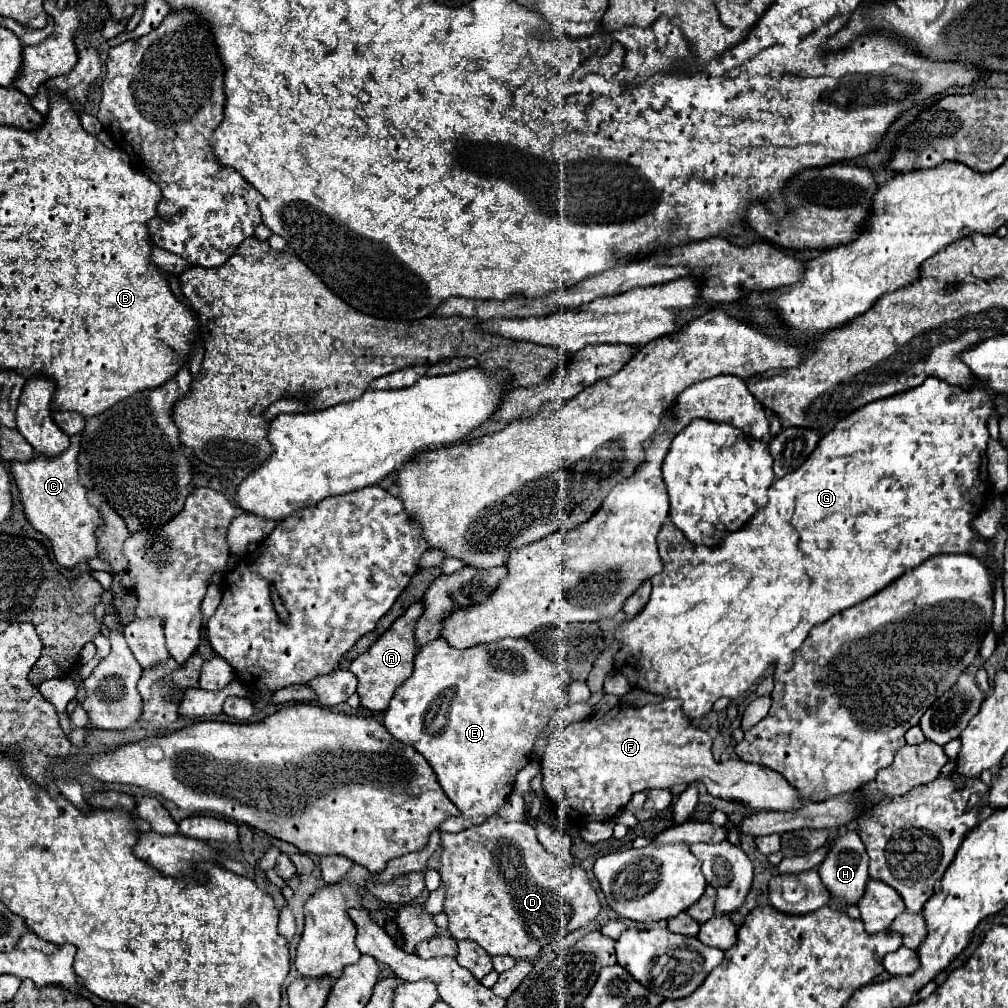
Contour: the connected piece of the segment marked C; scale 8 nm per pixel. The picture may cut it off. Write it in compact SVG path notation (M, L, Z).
M74 435L70 449L56 459L34 457L30 461L10 461L10 473L18 487L26 519L38 533L50 539L56 561L66 569L74 569L82 563L88 563L88 559L100 555L96 531L100 529L102 519L98 509L88 503L84 487L78 481L76 471L78 451L80 451L80 435Z

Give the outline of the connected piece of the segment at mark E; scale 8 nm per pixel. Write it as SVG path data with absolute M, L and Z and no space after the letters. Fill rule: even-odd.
M438 637L416 653L414 671L394 691L384 715L384 727L398 741L412 745L430 763L442 791L460 809L460 817L444 821L440 827L442 831L464 831L482 825L488 817L498 813L512 793L516 773L528 763L536 737L550 721L556 707L568 703L570 683L570 673L560 663L536 653L526 639L508 637L506 643L454 649Z

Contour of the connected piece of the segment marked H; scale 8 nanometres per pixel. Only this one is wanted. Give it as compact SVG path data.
M840 827L836 831L834 849L830 849L828 857L818 867L818 875L832 895L832 905L844 907L844 905L856 905L860 901L870 877L868 877L868 853L856 831L852 831L848 827Z

